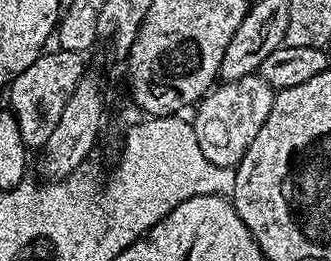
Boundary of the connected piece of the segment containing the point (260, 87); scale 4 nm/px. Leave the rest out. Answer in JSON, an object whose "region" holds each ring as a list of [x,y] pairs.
{"region":[[[261,75],[222,81],[211,89],[198,102],[198,114],[192,117],[196,143],[200,143],[204,159],[216,163],[216,167],[237,167],[244,159],[248,147],[252,147],[252,139],[256,139],[260,127],[264,127],[264,119],[268,119],[268,111],[272,111],[275,92],[276,90]]]}

